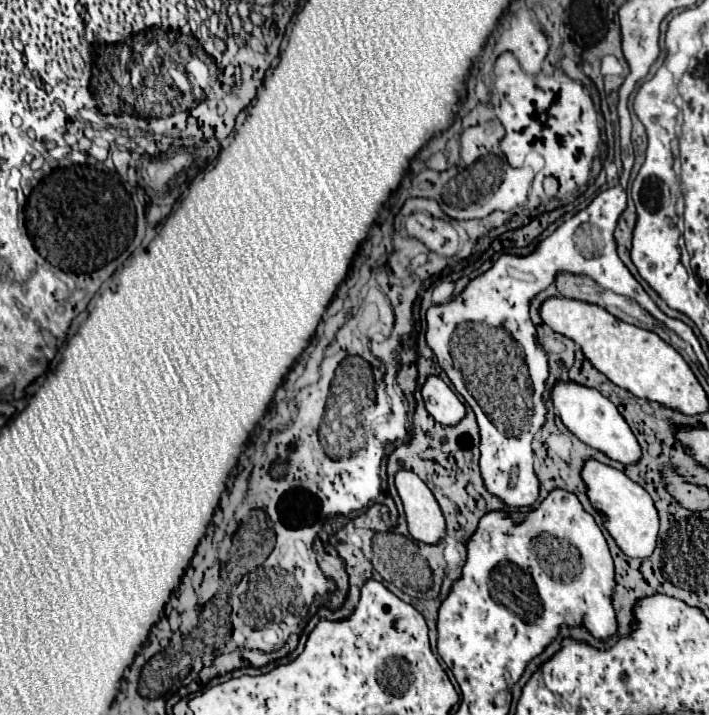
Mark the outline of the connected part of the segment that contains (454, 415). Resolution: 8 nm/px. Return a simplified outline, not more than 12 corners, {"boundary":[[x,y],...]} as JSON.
{"boundary":[[439,376],[421,390],[427,412],[439,424],[457,426],[467,414]]}

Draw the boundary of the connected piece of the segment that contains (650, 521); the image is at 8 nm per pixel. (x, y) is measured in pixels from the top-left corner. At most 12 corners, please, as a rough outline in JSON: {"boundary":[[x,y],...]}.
{"boundary":[[585,462],[583,482],[629,558],[657,546],[659,512],[623,472]]}

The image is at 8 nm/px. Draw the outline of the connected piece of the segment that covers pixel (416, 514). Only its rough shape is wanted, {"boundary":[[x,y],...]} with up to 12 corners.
{"boundary":[[401,470],[395,486],[411,536],[439,544],[447,524],[427,484]]}

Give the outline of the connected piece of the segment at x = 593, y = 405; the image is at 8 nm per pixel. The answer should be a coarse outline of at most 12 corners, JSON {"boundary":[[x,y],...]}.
{"boundary":[[557,382],[555,410],[581,442],[621,464],[641,446],[617,406],[593,388]]}

